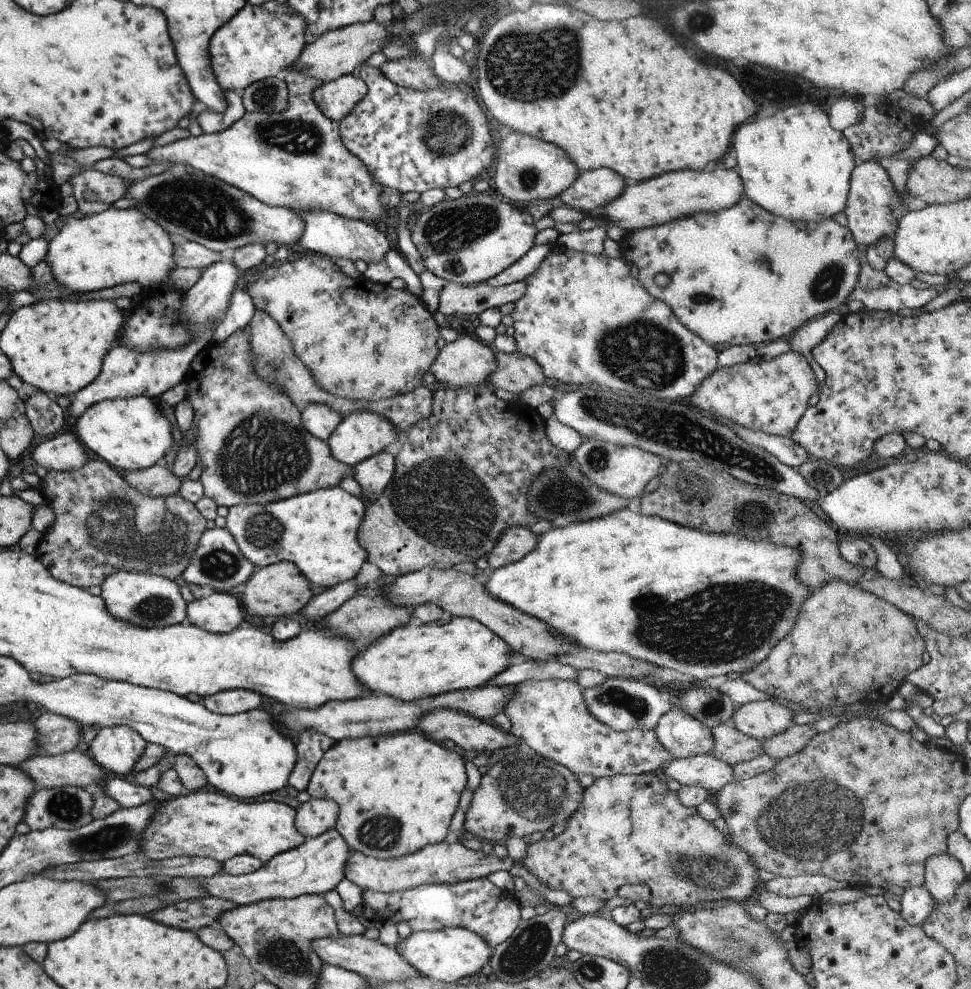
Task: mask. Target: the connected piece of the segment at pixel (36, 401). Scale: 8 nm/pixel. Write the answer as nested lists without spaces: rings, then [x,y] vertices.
[[[31,389],[25,400],[25,411],[33,431],[46,438],[54,436],[64,424],[64,410],[56,403],[54,396],[38,389]]]

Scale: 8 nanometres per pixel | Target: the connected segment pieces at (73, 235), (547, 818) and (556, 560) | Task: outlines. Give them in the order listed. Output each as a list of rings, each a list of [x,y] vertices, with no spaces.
[[[112,206],[91,217],[67,216],[62,221],[62,225],[59,233],[53,235],[43,261],[51,264],[53,278],[67,286],[70,292],[91,294],[124,283],[136,283],[140,288],[158,287],[170,282],[171,272],[177,267],[173,259],[175,239],[163,226],[160,226],[160,223],[148,218],[144,211],[134,207],[120,209]]]
[[[524,744],[519,751],[500,757],[499,762],[481,777],[481,784],[474,792],[466,814],[468,837],[495,845],[505,844],[509,836],[524,838],[532,836],[533,832],[552,829],[554,824],[561,828],[580,806],[583,792],[578,778],[568,768],[544,758]]]
[[[624,507],[598,518],[573,522],[541,534],[536,549],[520,561],[496,569],[485,587],[492,596],[552,625],[559,633],[576,641],[579,648],[624,653],[640,660],[656,663],[662,668],[672,668],[682,674],[688,673],[701,681],[710,676],[724,676],[729,672],[743,675],[755,669],[772,652],[772,648],[786,638],[796,624],[803,602],[811,595],[813,589],[797,579],[796,571],[802,561],[801,550],[790,545],[750,538],[739,532],[711,533],[679,525],[656,515],[632,512],[628,507]]]

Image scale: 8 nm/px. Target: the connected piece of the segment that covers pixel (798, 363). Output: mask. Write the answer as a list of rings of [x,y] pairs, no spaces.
[[[788,351],[772,360],[753,359],[738,363],[731,367],[716,369],[706,381],[702,381],[699,389],[686,400],[686,404],[699,408],[711,417],[726,416],[739,425],[753,431],[765,432],[769,435],[790,436],[797,427],[798,421],[808,408],[808,399],[821,391],[822,386],[816,379],[816,374],[808,360],[798,351]]]

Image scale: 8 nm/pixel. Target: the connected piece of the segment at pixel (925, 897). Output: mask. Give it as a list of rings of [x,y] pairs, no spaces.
[[[924,885],[905,889],[900,900],[900,908],[903,917],[911,924],[921,927],[923,922],[932,914],[936,902]]]

